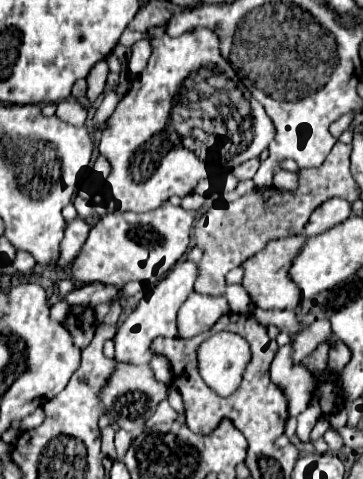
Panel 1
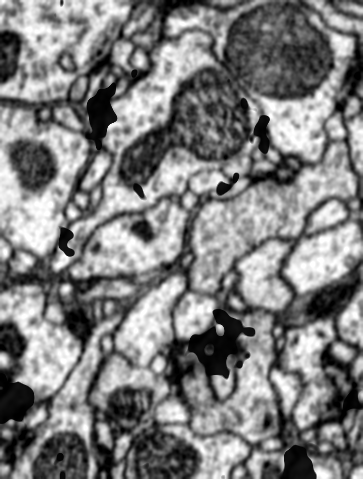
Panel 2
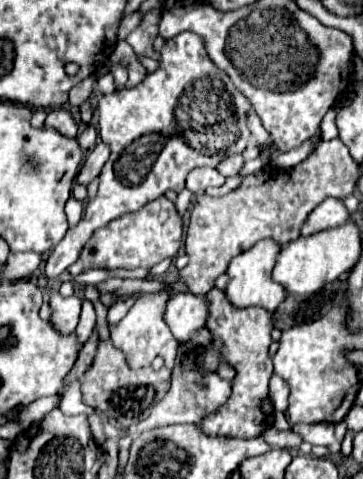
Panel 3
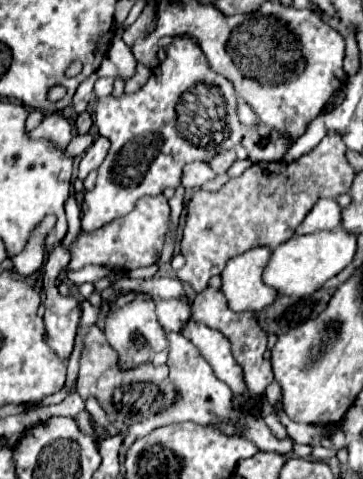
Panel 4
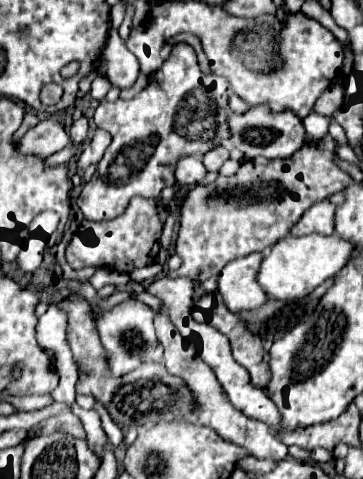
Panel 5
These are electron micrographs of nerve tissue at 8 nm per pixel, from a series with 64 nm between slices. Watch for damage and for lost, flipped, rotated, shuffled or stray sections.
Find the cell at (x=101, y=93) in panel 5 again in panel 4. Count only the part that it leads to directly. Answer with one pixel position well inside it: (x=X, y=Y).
(x=104, y=86)

